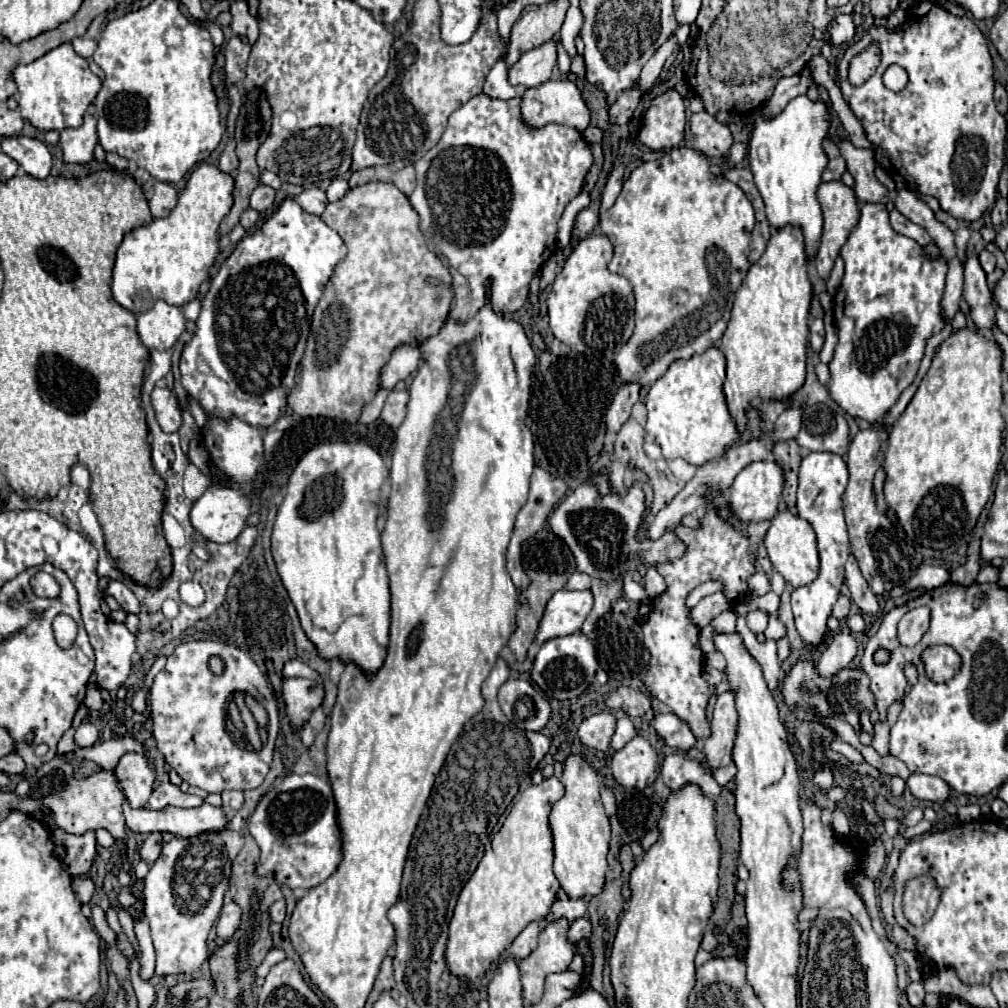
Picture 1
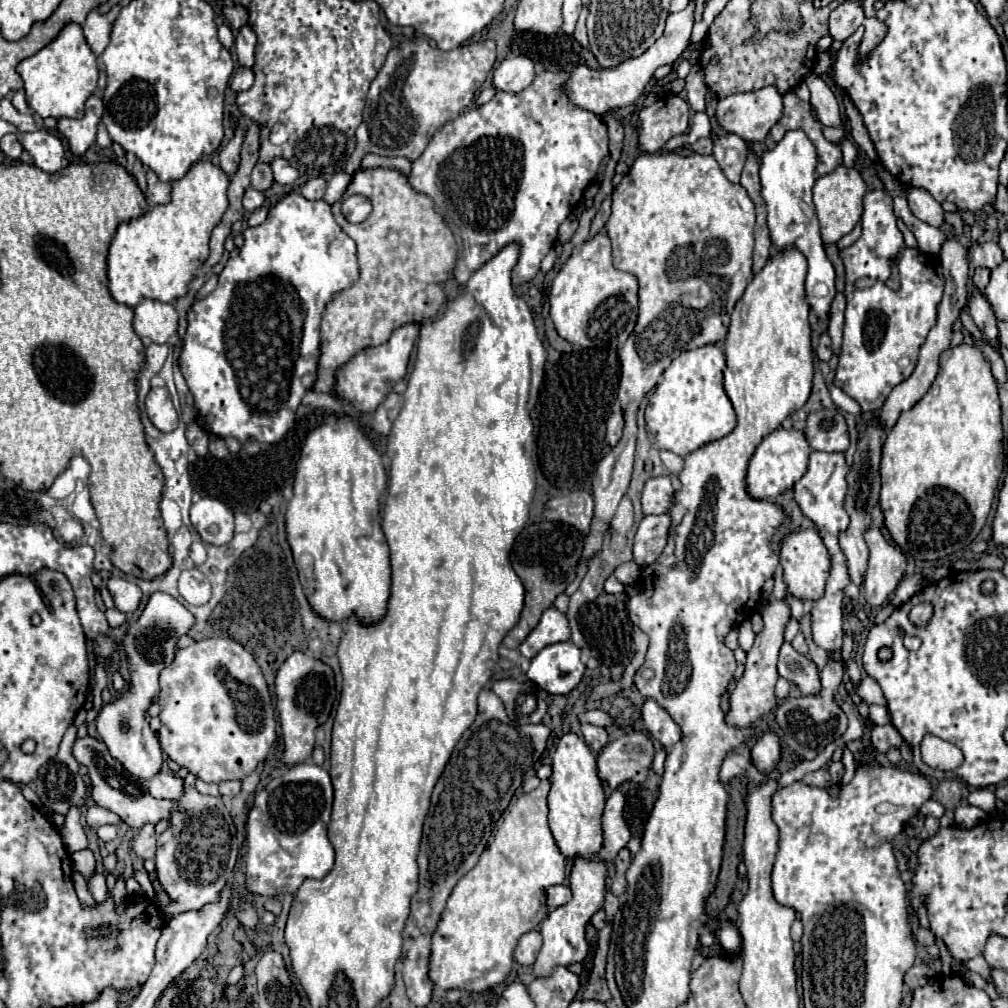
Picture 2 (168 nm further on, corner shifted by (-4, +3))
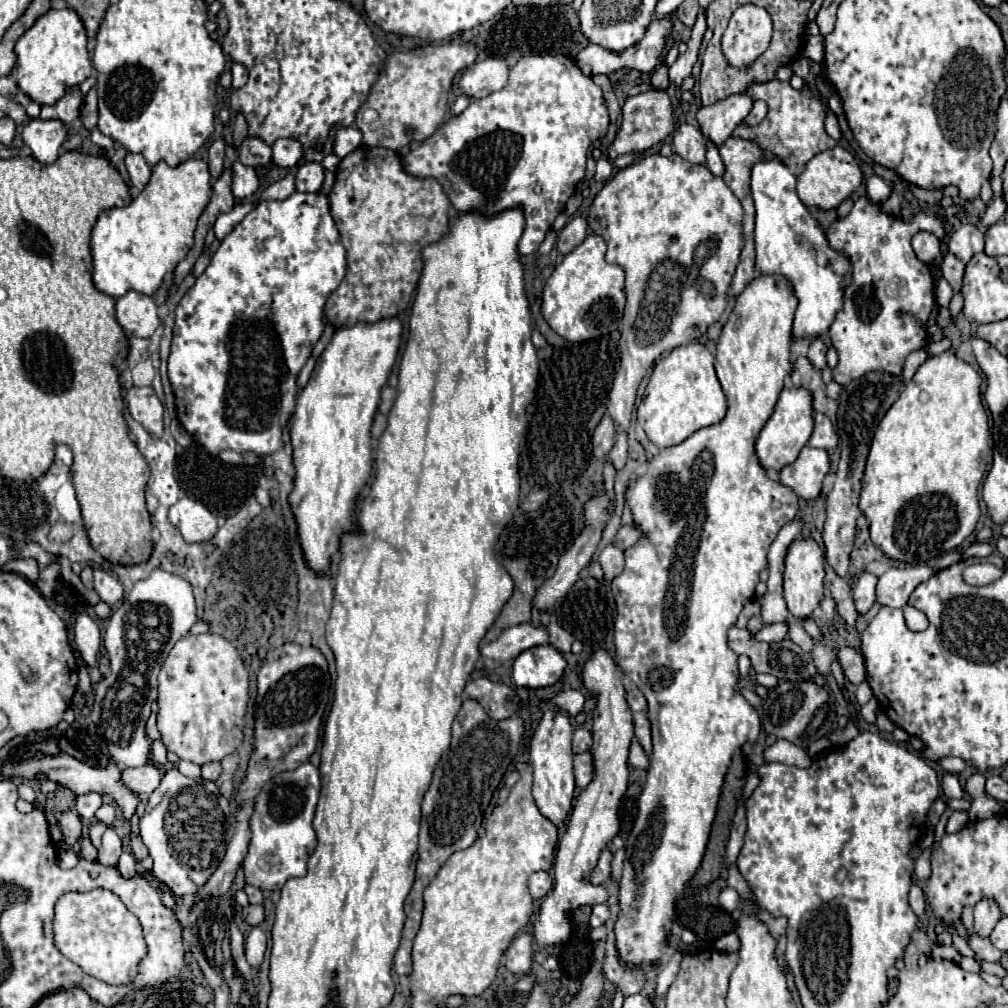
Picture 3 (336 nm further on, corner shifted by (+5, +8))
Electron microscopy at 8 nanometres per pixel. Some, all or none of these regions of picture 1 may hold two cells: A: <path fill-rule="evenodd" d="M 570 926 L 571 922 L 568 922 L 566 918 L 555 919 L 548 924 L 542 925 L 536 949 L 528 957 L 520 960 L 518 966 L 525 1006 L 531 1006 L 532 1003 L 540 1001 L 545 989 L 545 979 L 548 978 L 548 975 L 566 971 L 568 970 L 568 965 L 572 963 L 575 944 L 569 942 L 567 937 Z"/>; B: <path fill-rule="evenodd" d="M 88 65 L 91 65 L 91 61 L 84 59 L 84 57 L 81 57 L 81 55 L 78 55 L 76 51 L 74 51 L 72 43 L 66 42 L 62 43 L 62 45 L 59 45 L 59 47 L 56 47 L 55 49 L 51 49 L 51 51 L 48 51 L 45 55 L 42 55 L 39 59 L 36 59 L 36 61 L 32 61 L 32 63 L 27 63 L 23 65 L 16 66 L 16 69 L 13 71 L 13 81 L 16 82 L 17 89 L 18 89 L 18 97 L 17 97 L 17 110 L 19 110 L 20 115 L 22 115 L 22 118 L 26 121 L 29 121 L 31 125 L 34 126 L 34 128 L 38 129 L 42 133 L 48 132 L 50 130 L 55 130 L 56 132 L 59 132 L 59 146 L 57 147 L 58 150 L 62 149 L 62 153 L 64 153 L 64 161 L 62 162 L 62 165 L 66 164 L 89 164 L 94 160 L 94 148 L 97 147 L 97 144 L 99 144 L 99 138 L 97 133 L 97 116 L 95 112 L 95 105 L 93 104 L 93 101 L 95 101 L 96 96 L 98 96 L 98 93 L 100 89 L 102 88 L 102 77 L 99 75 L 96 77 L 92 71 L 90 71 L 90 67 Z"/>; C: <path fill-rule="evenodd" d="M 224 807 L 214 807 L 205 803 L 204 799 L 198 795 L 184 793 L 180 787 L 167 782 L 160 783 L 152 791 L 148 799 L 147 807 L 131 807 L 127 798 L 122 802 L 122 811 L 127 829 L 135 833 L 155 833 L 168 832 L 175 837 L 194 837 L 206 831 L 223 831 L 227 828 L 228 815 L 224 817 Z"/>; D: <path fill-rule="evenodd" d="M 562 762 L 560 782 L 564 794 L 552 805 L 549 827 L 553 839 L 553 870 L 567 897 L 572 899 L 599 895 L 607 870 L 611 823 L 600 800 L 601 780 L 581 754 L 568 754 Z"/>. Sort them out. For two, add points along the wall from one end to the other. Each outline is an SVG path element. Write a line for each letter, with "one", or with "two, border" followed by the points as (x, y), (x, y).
A: one
B: two, border (92, 104), (85, 109), (82, 121), (78, 126), (66, 127), (58, 131)
C: two, border (204, 803), (202, 802), (197, 806), (191, 807), (166, 805), (158, 809), (147, 806)
D: one

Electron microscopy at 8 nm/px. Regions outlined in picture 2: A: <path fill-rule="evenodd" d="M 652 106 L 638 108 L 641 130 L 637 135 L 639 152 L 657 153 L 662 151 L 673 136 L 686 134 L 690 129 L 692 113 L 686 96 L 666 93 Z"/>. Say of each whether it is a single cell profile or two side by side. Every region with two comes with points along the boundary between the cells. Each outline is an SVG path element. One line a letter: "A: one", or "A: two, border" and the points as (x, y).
A: one

